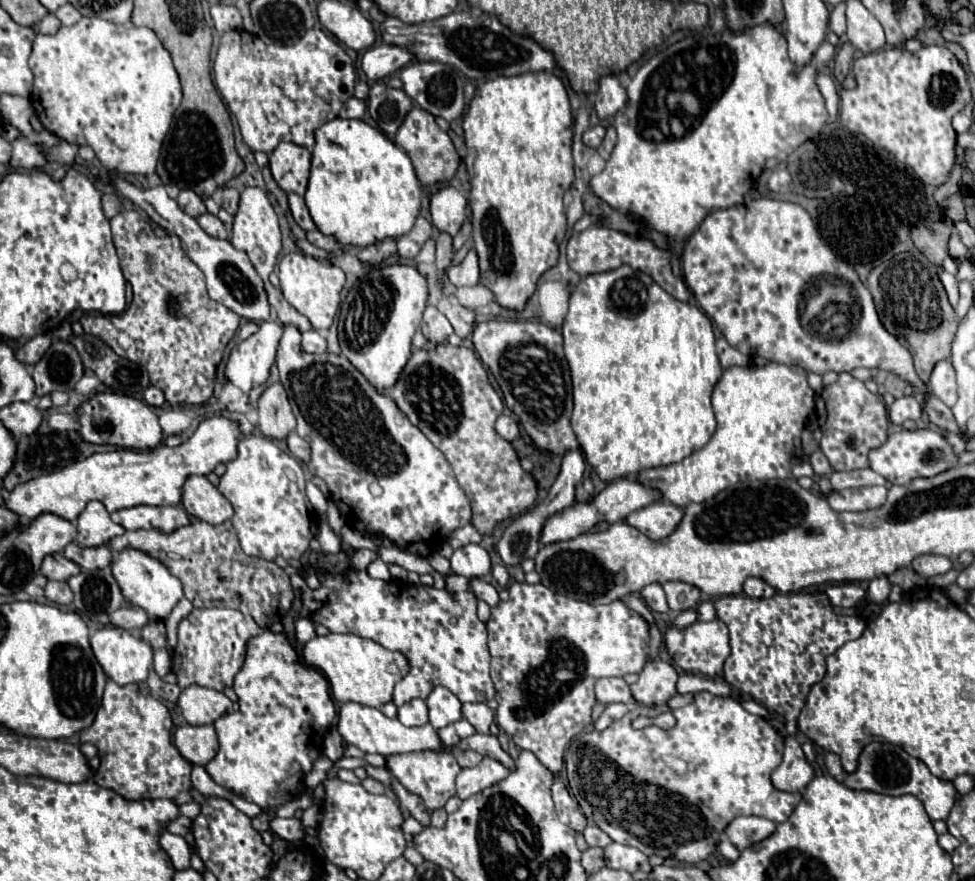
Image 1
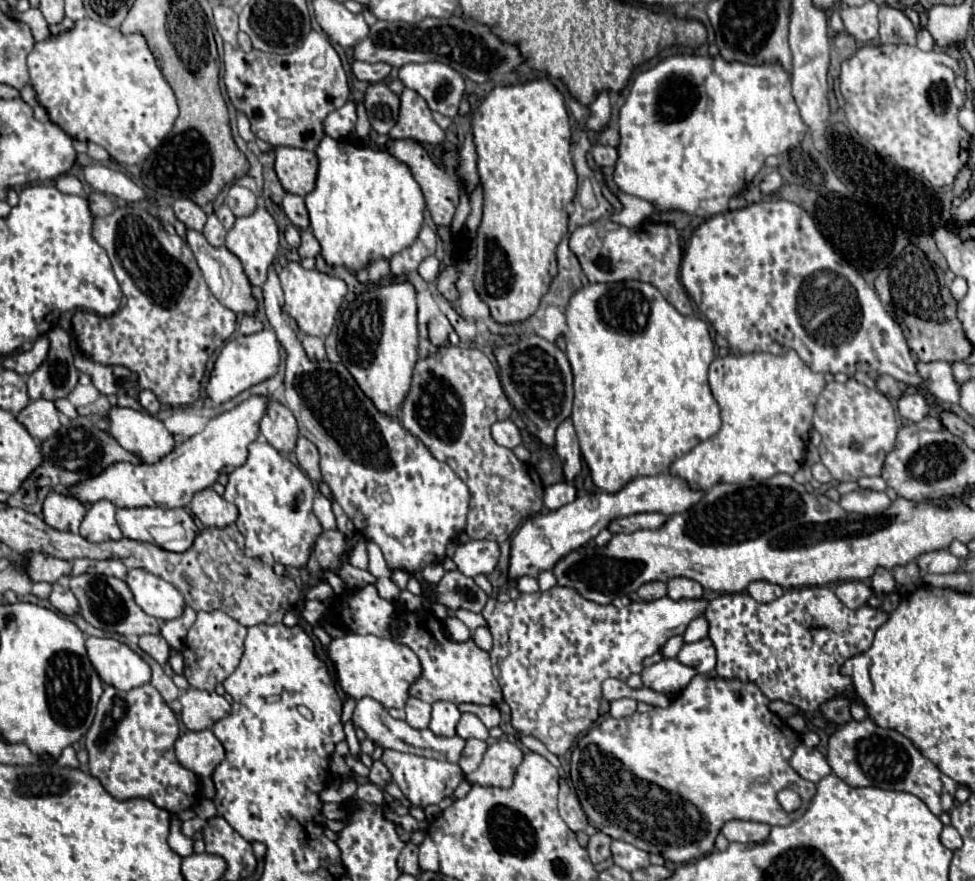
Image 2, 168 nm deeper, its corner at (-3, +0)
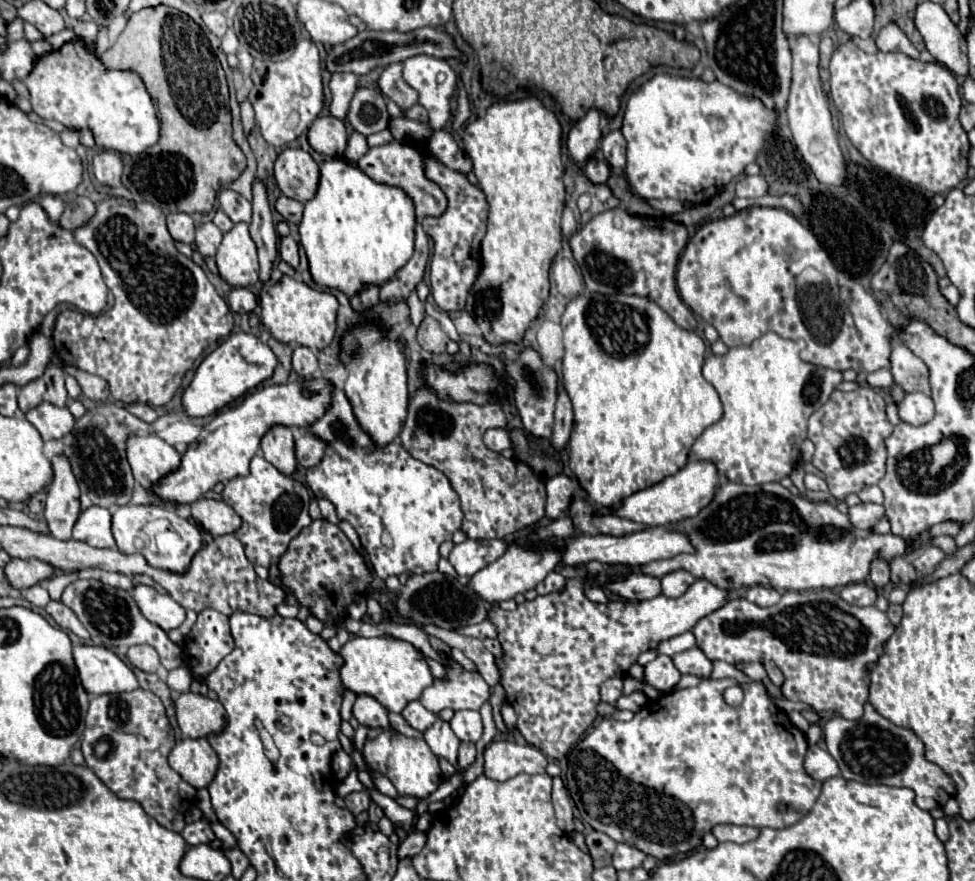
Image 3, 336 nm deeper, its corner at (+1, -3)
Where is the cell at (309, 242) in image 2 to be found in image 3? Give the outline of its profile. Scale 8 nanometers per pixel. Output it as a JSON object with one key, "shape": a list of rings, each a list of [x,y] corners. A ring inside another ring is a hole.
{"shape":[[[292,236],[280,238],[280,258],[292,268],[298,268],[298,242]]]}

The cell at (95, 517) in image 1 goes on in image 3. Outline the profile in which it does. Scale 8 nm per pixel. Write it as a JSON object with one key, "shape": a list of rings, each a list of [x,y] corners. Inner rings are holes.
{"shape":[[[90,506],[84,510],[74,524],[72,538],[94,548],[116,548],[110,530],[110,512],[102,506]]]}

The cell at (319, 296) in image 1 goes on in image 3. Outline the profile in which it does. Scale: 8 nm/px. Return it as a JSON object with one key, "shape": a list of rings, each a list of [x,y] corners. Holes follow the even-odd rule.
{"shape":[[[282,276],[282,280],[278,282],[274,280],[264,282],[260,290],[260,308],[262,308],[262,324],[278,342],[284,344],[296,342],[300,346],[322,350],[334,338],[338,300],[328,292],[312,290],[300,280]]]}

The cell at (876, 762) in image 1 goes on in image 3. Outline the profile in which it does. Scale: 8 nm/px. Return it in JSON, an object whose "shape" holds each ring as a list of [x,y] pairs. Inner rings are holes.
{"shape":[[[870,702],[864,704],[864,714],[858,720],[846,720],[842,716],[830,718],[824,724],[824,740],[846,780],[912,788],[916,792],[916,804],[928,812],[942,808],[956,794],[954,780],[940,766],[926,760],[922,740],[912,730],[880,716]]]}

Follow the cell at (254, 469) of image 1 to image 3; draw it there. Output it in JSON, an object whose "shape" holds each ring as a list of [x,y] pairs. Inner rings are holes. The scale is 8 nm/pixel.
{"shape":[[[262,456],[252,458],[248,476],[244,476],[244,478],[238,476],[226,484],[222,498],[242,518],[242,526],[236,532],[236,536],[244,544],[248,560],[252,564],[260,564],[264,568],[278,564],[278,560],[280,560],[282,552],[286,552],[290,540],[306,524],[312,522],[308,516],[308,504],[310,504],[308,490],[294,478],[278,472]]]}

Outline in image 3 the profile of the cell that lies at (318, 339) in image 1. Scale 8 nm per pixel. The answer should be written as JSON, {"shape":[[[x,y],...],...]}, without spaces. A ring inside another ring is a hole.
{"shape":[[[294,346],[294,354],[292,354],[292,370],[302,376],[302,378],[314,378],[318,376],[318,360],[316,360],[316,352],[310,348],[302,348],[302,346]]]}

